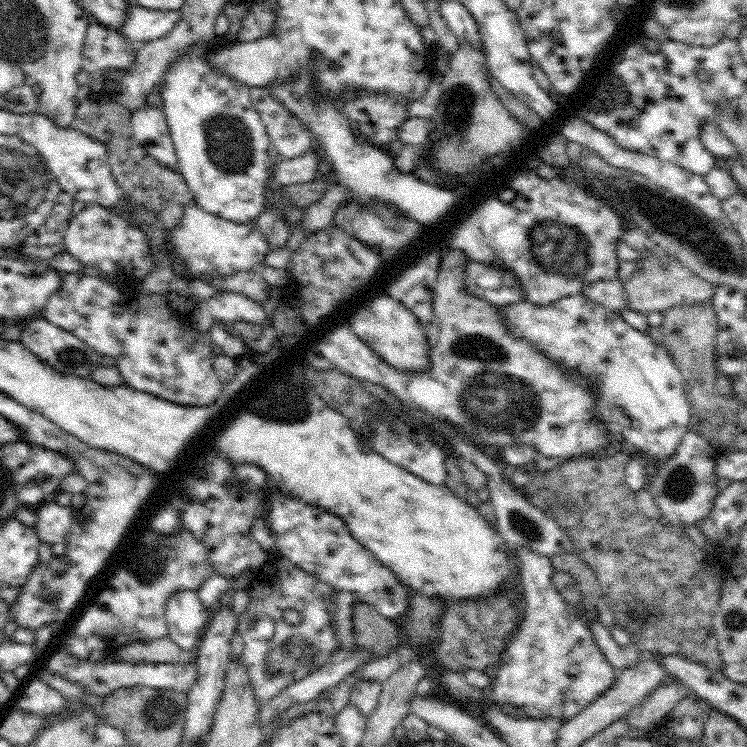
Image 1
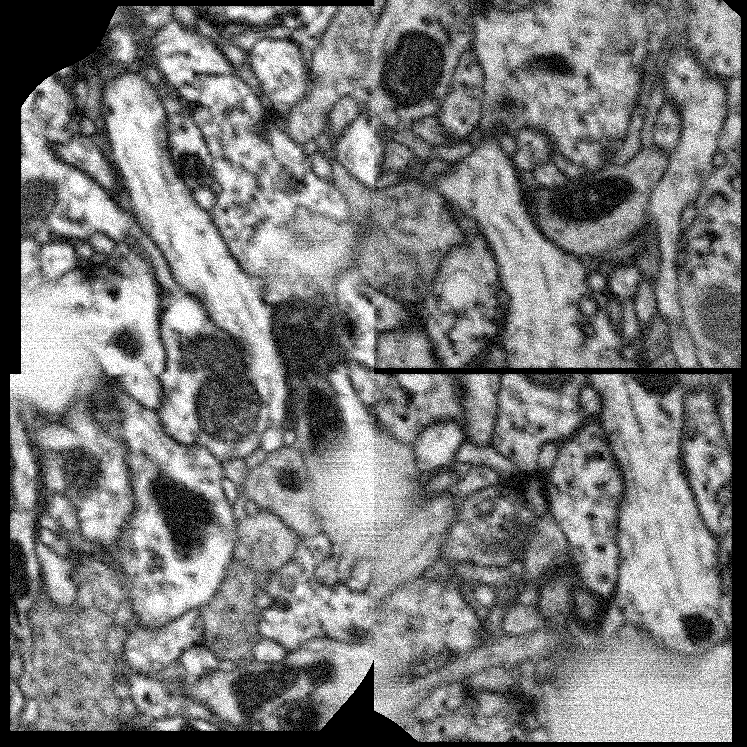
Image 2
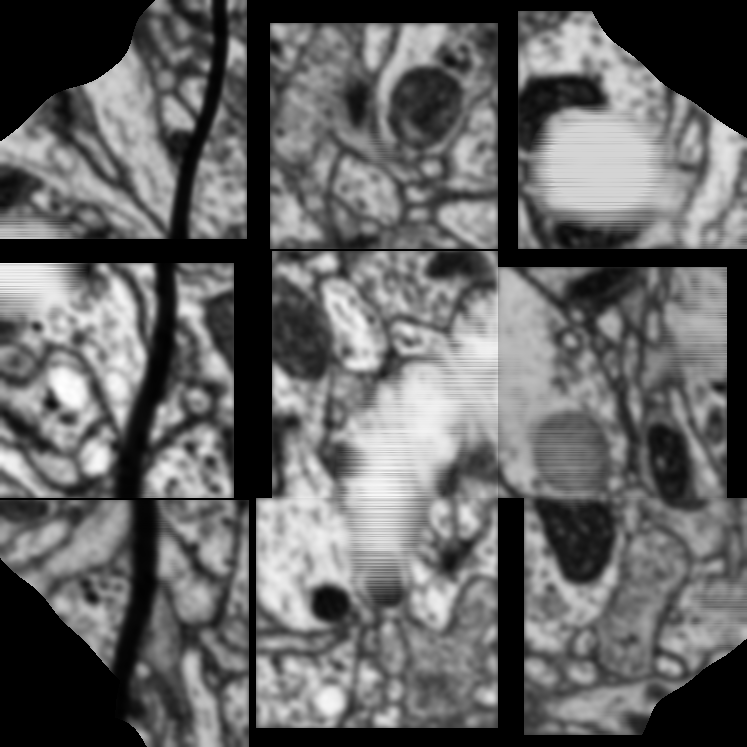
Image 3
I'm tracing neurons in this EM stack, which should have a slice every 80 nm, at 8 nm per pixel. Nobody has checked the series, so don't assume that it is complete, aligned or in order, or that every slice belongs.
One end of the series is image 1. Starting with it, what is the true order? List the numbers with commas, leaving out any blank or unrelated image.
1, 2, 3

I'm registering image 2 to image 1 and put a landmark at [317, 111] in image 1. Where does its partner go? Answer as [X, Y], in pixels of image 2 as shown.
[498, 103]

